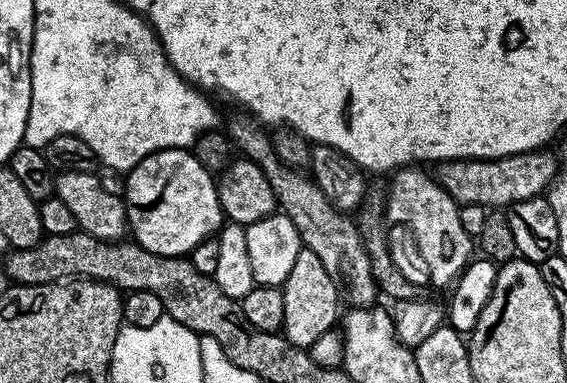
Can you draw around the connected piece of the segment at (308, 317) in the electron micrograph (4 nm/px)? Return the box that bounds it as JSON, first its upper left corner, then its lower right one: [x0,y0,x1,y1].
[282,247,342,350]

